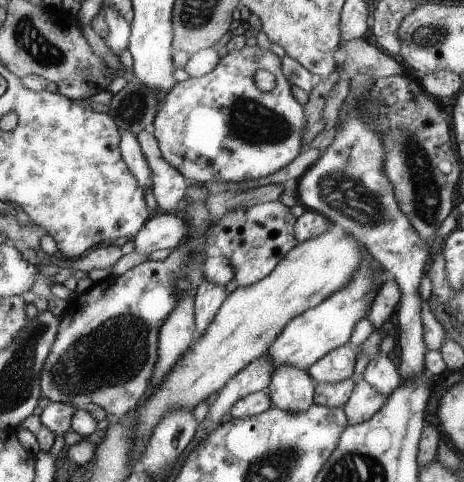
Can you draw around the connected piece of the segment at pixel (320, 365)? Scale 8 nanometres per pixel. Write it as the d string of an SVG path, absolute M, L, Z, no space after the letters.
M345 343L313 361L306 371L317 383L339 382L353 372L356 355L357 350Z

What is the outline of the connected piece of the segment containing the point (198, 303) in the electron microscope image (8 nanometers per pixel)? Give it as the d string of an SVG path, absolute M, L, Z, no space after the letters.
M202 274L202 279L196 286L193 295L195 328L194 340L191 340L189 347L192 347L198 336L202 335L205 327L215 316L217 309L221 306L226 296L224 285L210 283L208 280L203 279Z

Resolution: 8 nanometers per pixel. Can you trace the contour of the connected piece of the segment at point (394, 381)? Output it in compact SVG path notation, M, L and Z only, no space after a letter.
M379 352L372 355L362 374L362 380L372 386L375 392L388 397L400 383L400 374L391 360Z

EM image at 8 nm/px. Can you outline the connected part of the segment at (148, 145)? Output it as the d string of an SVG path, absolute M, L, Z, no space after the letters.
M148 124L136 134L141 152L151 171L151 192L155 198L157 211L177 212L178 202L184 197L186 188L192 180L183 178L170 164L165 162L153 136L154 126Z

